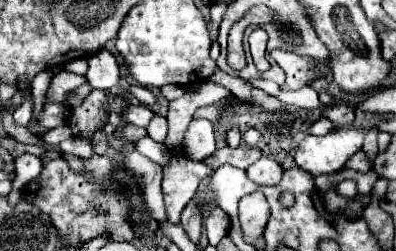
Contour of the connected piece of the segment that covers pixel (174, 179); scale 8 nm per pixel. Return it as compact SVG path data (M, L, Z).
M184 155L172 157L164 167L162 193L166 201L168 223L180 221L180 213L184 205L194 197L202 179L210 177L214 171L202 161L190 161Z

